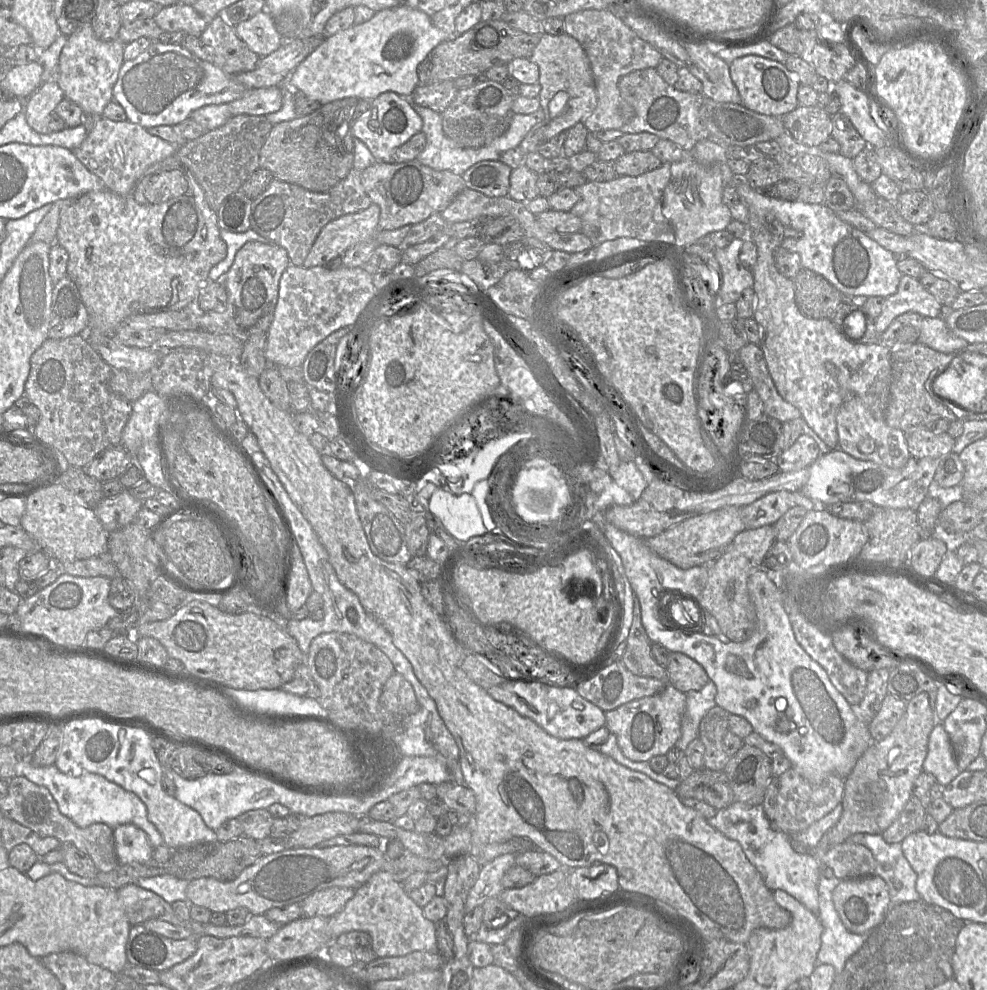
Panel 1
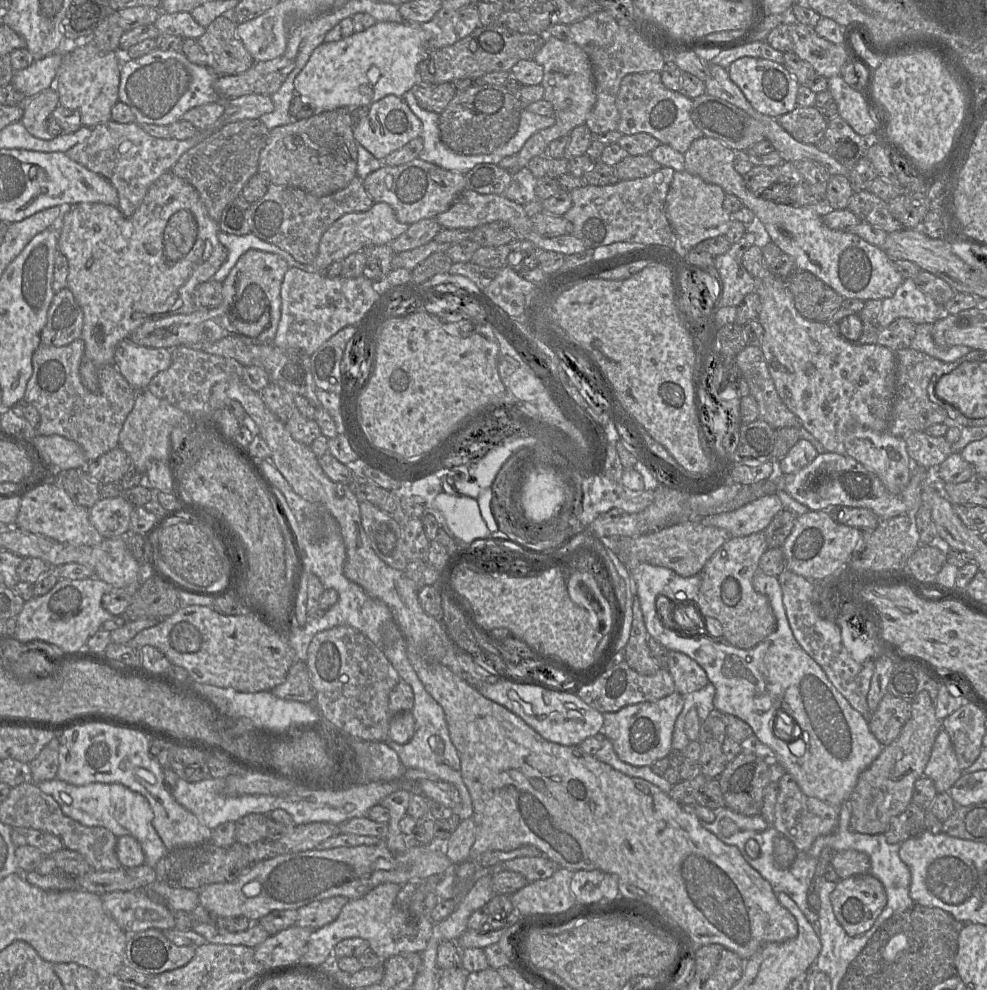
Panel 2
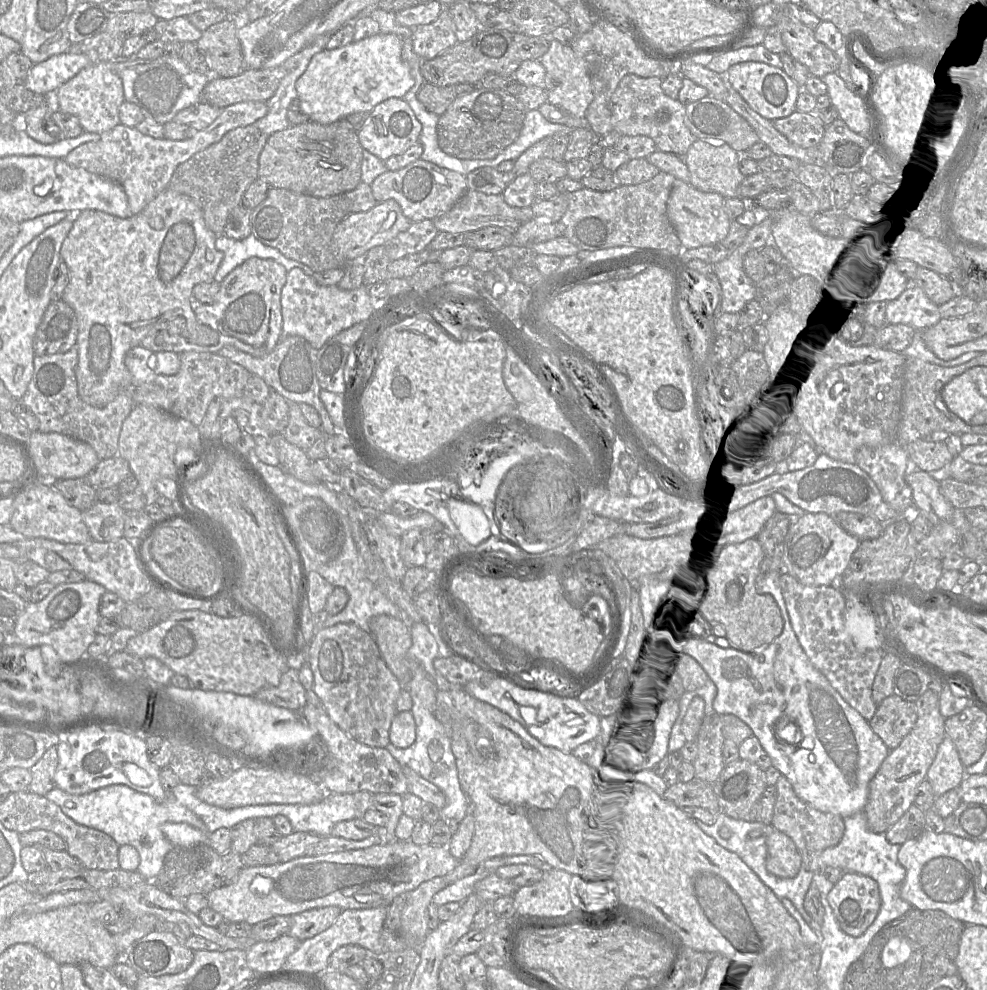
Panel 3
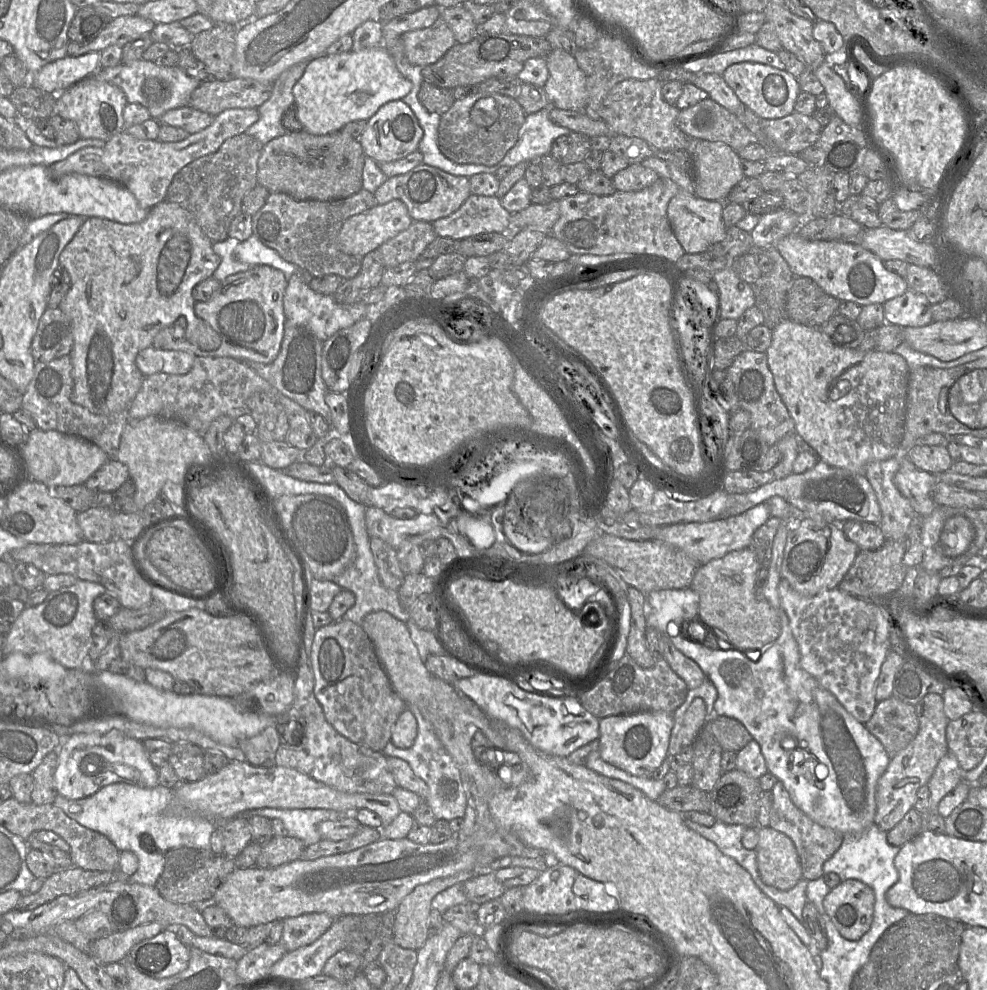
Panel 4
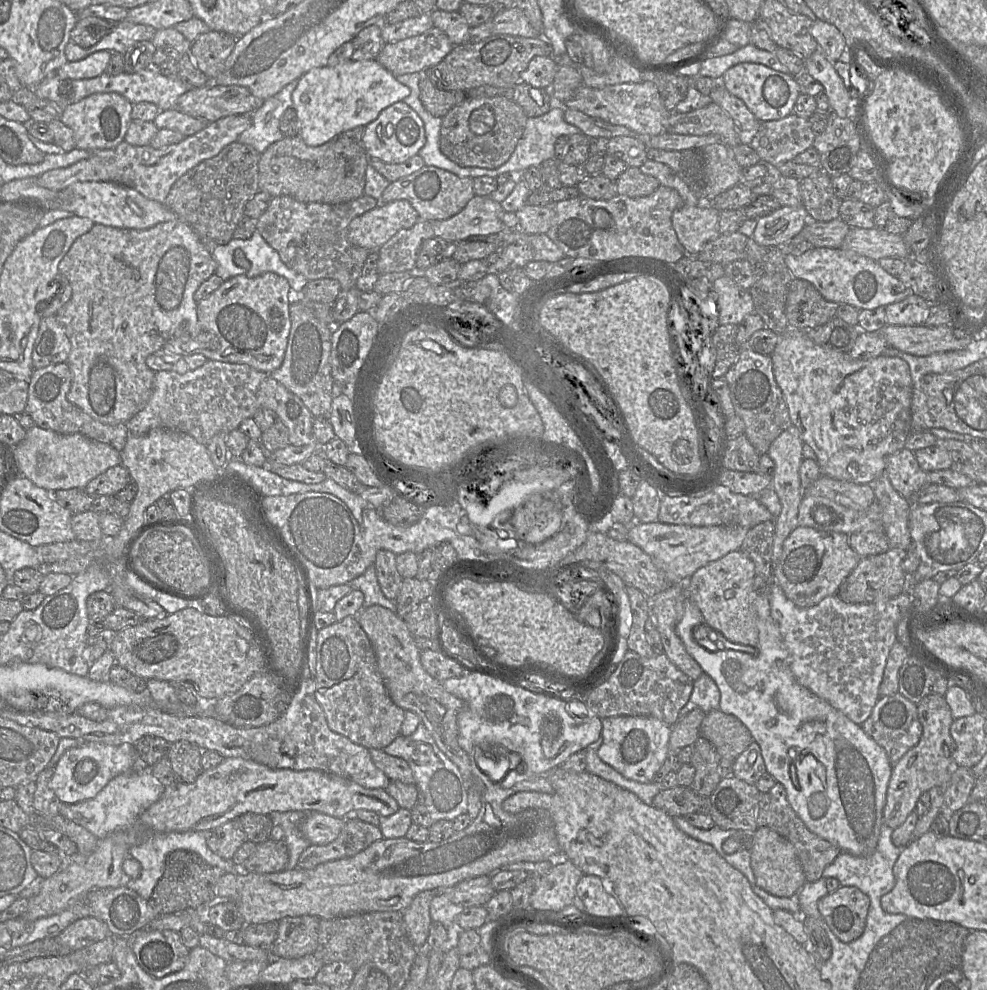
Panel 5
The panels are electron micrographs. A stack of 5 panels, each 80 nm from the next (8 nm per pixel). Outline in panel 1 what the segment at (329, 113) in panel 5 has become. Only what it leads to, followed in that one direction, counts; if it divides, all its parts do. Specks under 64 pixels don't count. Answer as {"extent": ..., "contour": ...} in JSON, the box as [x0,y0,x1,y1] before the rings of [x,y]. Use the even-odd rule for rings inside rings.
{"extent":[290,3,447,105],"contour":[[[401,3],[396,7],[375,12],[367,22],[354,24],[348,29],[325,37],[322,43],[291,72],[290,86],[294,91],[300,91],[322,105],[346,97],[372,101],[389,91],[402,97],[411,97],[419,85],[418,65],[438,44],[446,40],[447,35],[433,25],[429,15]]]}

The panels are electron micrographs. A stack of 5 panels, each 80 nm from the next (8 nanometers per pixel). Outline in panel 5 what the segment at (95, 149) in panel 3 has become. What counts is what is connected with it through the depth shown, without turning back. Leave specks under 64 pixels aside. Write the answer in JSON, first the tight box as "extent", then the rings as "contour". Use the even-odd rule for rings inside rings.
{"extent":[37,114,252,203],"contour":[[[249,114],[226,116],[209,123],[196,134],[185,137],[177,144],[158,149],[151,145],[133,146],[122,141],[114,149],[112,157],[92,156],[65,168],[49,170],[37,177],[37,184],[50,190],[60,191],[75,182],[114,182],[132,188],[150,200],[164,203],[171,187],[181,176],[200,162],[219,154],[227,145],[237,141],[251,123],[252,117]]]}

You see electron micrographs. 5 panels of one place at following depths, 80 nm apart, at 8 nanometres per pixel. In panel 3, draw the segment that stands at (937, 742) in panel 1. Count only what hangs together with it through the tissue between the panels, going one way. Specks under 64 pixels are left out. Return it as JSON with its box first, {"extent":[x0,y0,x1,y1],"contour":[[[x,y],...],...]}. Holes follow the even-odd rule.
{"extent":[926,736,965,797],"contour":[[[946,736],[938,747],[926,779],[932,786],[935,796],[939,797],[958,788],[964,778],[965,767],[961,763],[954,743]]]}

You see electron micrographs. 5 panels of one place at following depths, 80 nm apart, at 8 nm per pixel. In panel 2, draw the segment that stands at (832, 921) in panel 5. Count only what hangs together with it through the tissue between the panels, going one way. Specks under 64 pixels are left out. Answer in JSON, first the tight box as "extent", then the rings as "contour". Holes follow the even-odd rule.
{"extent":[830,874,887,937],"contour":[[[870,874],[839,879],[830,894],[834,914],[845,932],[859,937],[867,932],[887,904],[881,881]]]}

